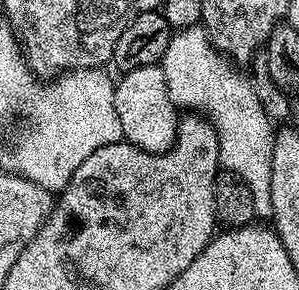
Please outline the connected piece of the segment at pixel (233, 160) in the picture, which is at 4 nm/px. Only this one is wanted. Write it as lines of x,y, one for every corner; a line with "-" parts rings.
200,26
173,31
162,67
173,104
177,109
203,116
216,127
221,165
248,187
257,217
271,217
270,162
276,137
273,129
256,128
258,105
251,79
212,45
207,31

